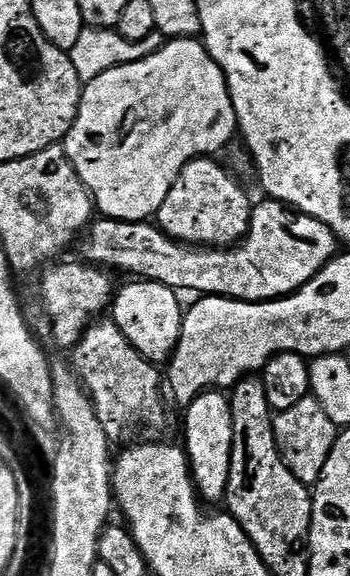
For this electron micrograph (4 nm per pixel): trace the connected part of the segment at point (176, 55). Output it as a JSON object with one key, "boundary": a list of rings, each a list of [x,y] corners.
{"boundary":[[[168,39],[162,48],[159,48],[153,54],[149,54],[148,57],[141,58],[139,61],[135,61],[129,65],[121,65],[115,69],[107,70],[99,78],[93,78],[92,81],[85,84],[83,97],[79,103],[79,113],[69,130],[65,147],[67,157],[73,162],[73,166],[77,170],[77,174],[81,178],[83,185],[87,187],[87,191],[91,194],[94,207],[98,211],[100,208],[103,211],[100,213],[106,219],[147,222],[158,213],[159,207],[165,202],[165,198],[169,198],[169,190],[173,190],[173,182],[177,182],[181,170],[185,170],[187,163],[191,160],[211,158],[219,154],[215,152],[221,151],[231,139],[236,139],[238,126],[237,114],[233,110],[233,98],[231,97],[231,91],[227,85],[225,74],[221,70],[221,66],[217,66],[217,62],[209,54],[209,50],[202,39]]]}

